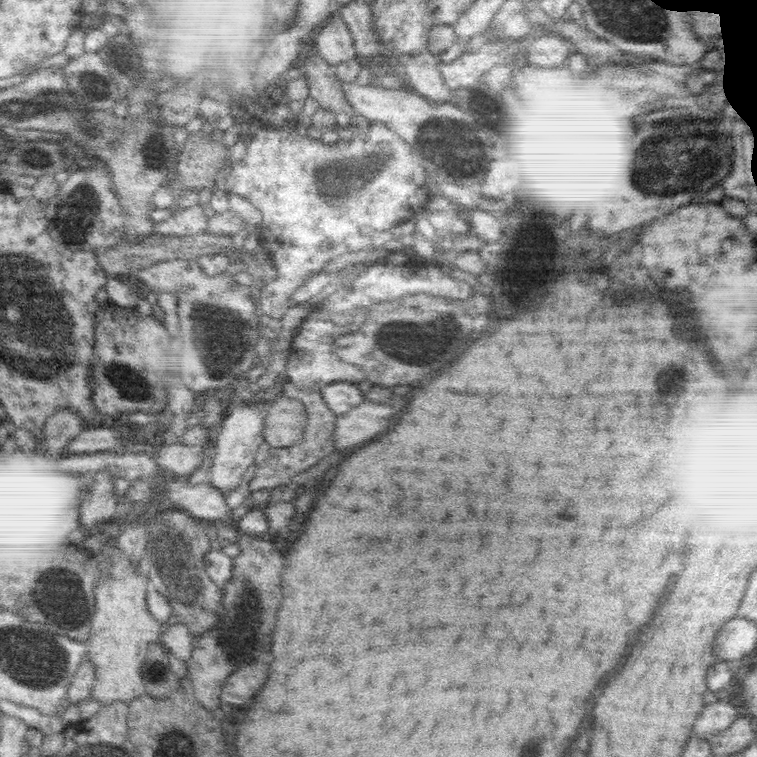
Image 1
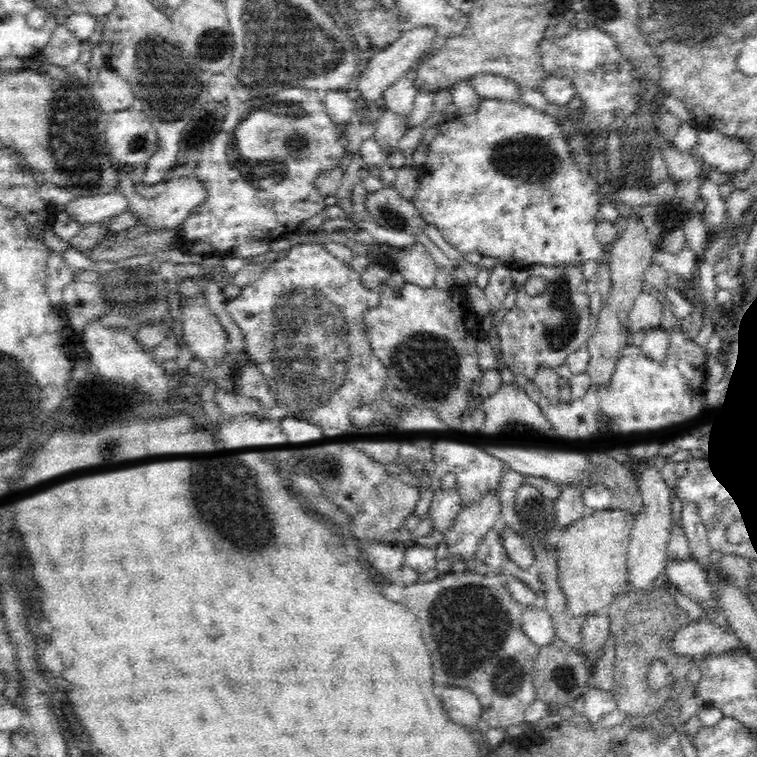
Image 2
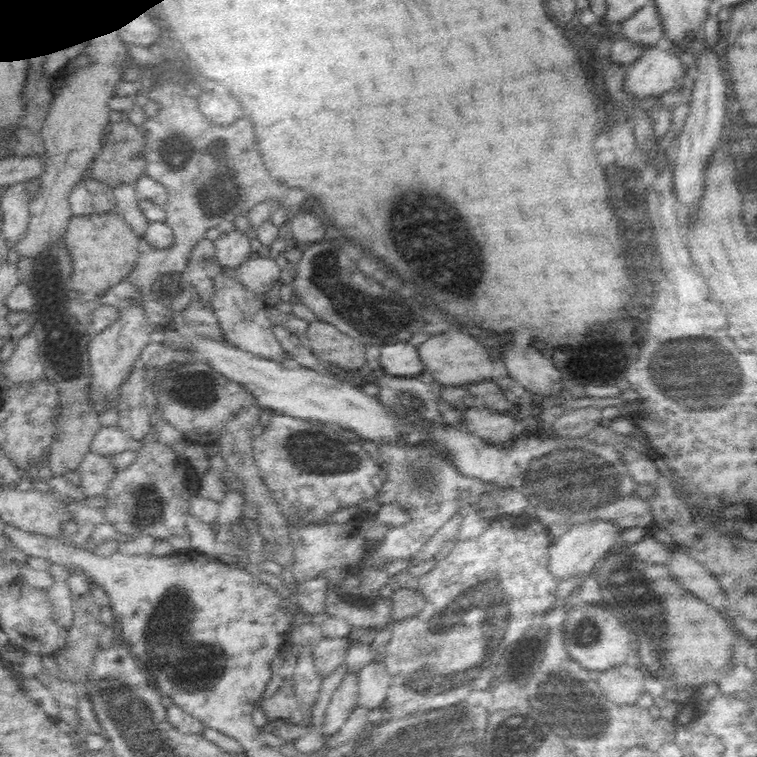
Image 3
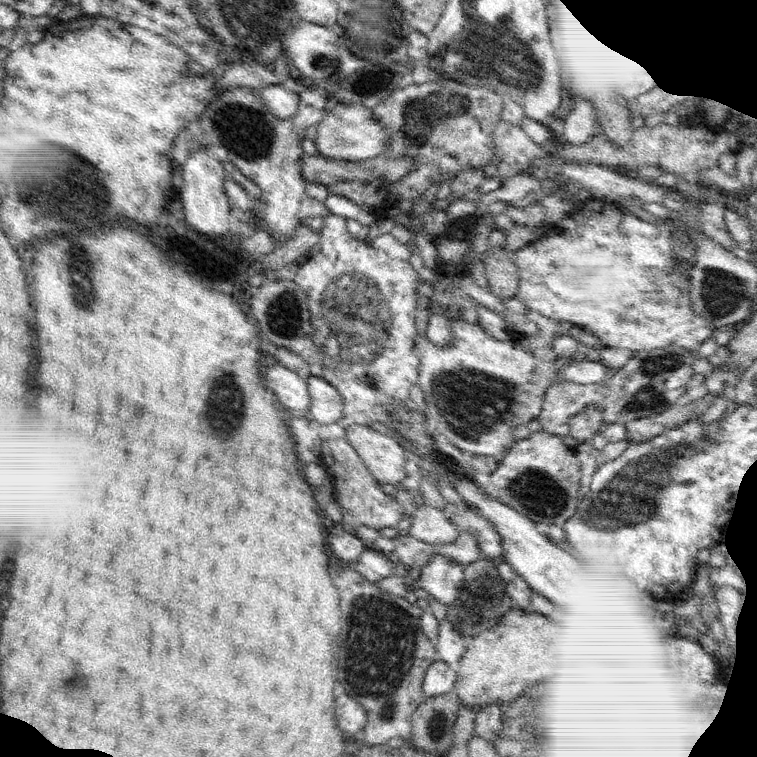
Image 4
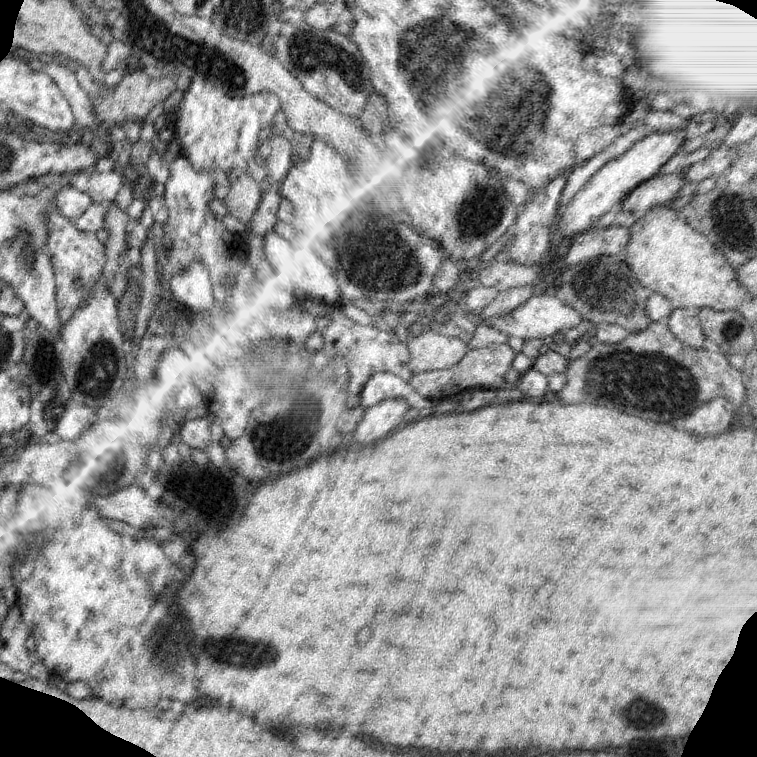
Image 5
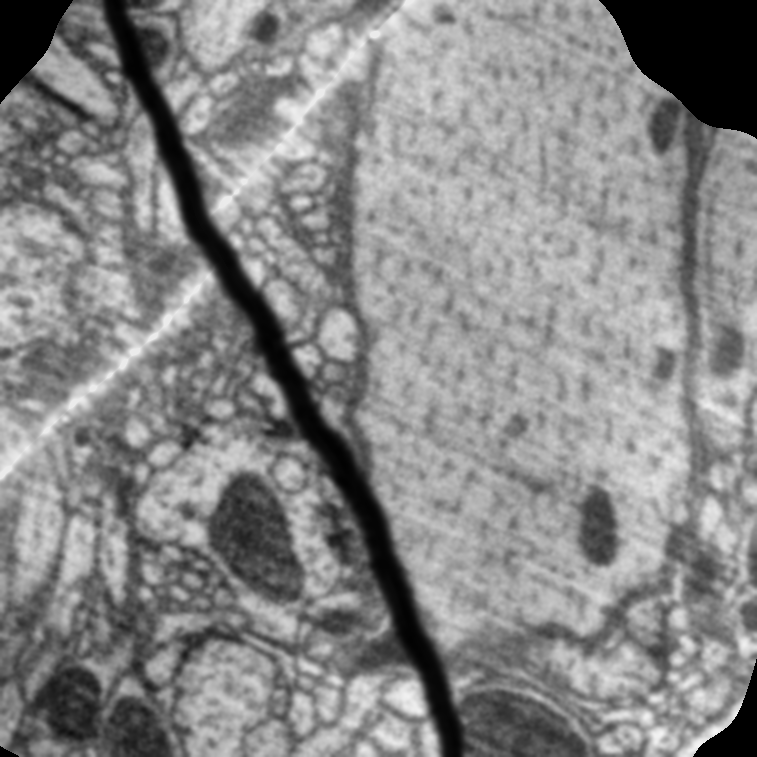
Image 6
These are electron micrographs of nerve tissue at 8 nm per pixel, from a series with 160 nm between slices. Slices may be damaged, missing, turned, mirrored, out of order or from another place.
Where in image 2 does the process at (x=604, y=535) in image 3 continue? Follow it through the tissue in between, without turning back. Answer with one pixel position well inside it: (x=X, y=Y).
(x=178, y=196)

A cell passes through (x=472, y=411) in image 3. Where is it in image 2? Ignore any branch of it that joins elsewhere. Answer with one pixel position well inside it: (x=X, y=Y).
(x=208, y=342)

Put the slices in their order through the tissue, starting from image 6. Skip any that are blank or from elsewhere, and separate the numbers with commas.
6, 1, 5, 4, 2, 3

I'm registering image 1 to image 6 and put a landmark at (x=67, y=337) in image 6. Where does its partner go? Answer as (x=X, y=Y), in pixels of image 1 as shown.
(x=85, y=256)

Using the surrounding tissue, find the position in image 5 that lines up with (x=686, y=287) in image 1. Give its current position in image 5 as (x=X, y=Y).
(x=113, y=617)

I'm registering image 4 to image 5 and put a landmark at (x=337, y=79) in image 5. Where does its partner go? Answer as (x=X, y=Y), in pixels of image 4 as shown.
(x=653, y=385)

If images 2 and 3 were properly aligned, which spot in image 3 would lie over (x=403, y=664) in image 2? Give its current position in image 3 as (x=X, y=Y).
(x=277, y=138)

